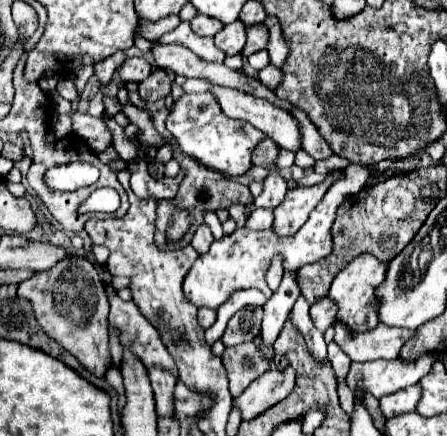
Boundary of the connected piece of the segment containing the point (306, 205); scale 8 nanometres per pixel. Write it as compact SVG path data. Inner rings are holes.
M333 171L325 181L313 187L295 187L289 189L287 199L275 209L275 223L273 231L277 237L291 237L301 229L301 225L307 221L309 213L317 207L321 197L327 193L327 189L339 181L345 175L345 171Z

